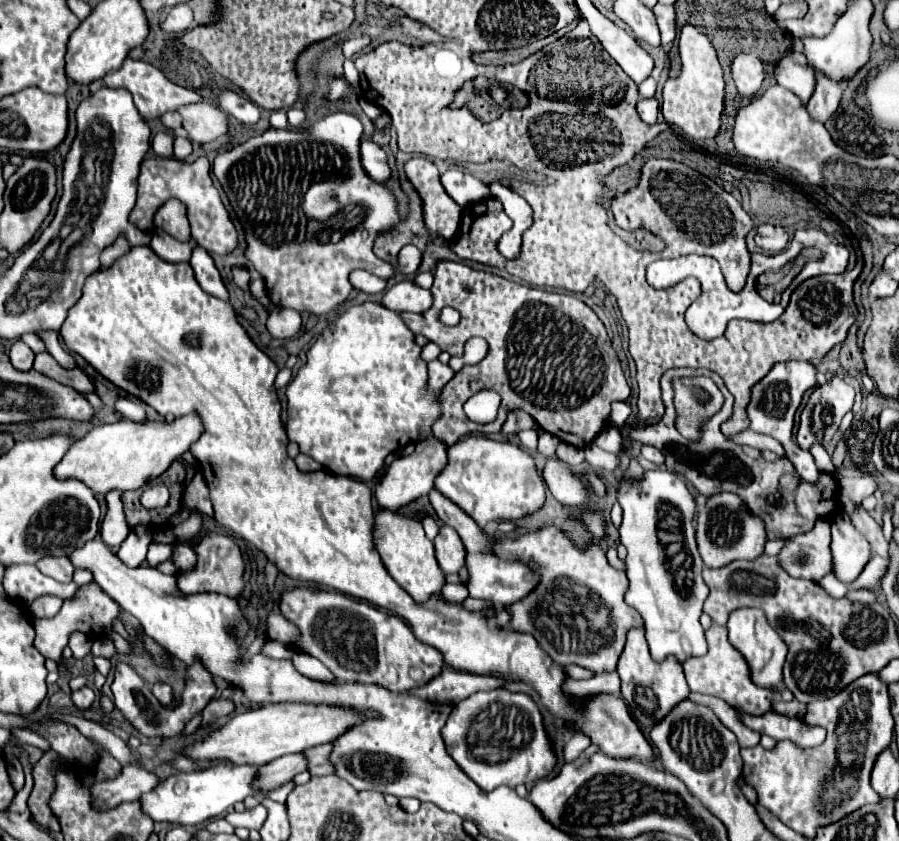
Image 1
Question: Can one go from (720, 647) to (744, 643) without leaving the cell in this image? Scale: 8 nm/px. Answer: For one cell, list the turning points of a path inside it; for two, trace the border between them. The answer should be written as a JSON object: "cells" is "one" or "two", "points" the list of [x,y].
{"cells":"two","points":[[726,627],[729,632],[730,644],[744,656],[754,684],[779,692]]}

